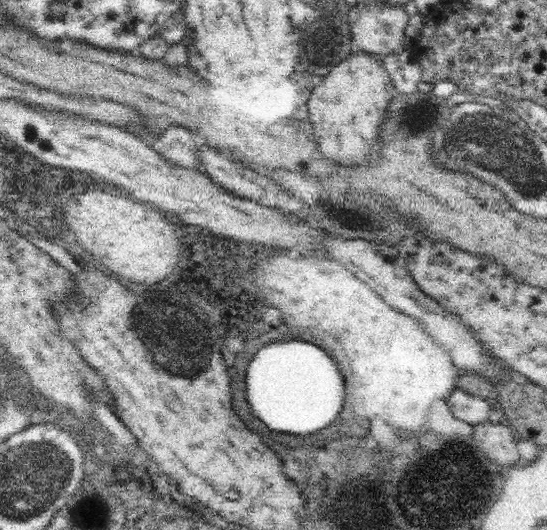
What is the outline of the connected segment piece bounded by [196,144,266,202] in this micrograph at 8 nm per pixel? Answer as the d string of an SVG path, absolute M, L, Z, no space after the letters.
M208 144L198 146L198 148L200 148L200 162L196 164L202 166L214 182L217 182L228 193L236 194L240 198L264 202L266 180L262 176L242 170L242 166L232 164L222 154L214 152Z

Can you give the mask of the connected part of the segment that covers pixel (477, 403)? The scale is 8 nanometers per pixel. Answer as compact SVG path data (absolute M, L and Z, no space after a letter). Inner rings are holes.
M458 389L454 390L452 396L448 398L448 406L450 412L458 420L469 424L473 428L491 421L491 415L495 407L488 404L486 400L482 400L482 398L468 396L468 394L464 394L462 390Z

